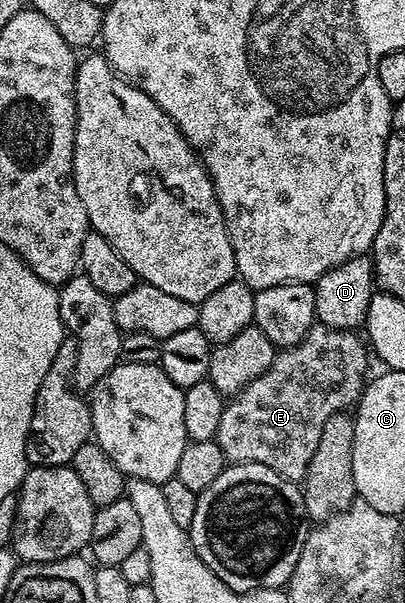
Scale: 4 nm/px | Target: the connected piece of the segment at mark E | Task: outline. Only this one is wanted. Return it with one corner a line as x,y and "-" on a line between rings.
316,322
297,346
280,350
269,369
265,369
261,377
253,380
223,408
221,425
217,429
215,439
221,445
227,460
232,464
265,465
282,479
303,480
307,476
309,461
313,461
317,441
321,441
321,429
325,426
325,421
329,421
329,417
339,411
354,408
363,394
365,380
368,378
369,351
364,340
359,340
357,336
355,331
338,331
326,327
324,323

